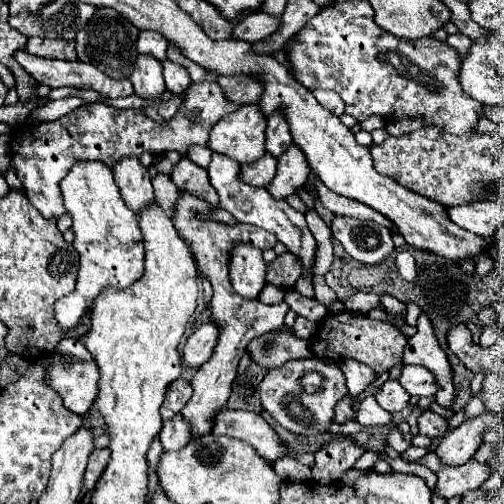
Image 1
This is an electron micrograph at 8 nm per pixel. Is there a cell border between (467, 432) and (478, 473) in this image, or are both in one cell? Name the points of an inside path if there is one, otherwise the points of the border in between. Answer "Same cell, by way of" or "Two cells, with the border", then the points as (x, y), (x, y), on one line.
Two cells, with the border (435, 453), (443, 464), (450, 465), (450, 467), (462, 466), (474, 459)

